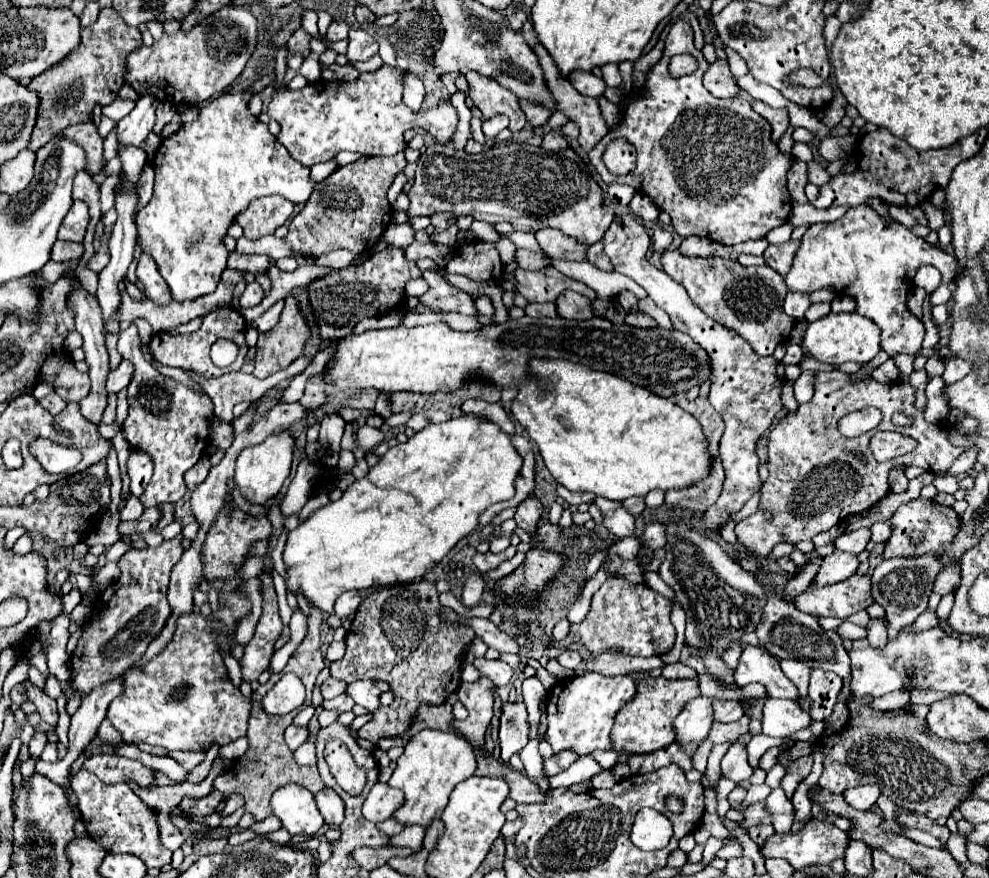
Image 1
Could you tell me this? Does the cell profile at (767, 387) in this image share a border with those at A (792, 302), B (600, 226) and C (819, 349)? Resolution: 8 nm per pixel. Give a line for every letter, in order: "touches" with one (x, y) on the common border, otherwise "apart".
A: apart
B: touches (608, 227)
C: apart

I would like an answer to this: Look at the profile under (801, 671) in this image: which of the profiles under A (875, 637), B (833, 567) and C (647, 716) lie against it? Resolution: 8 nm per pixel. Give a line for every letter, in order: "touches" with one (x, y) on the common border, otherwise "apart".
A: apart
B: apart
C: apart

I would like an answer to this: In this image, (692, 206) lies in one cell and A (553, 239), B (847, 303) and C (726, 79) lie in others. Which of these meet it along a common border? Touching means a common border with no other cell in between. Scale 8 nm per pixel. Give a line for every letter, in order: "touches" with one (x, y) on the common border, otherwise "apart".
A: apart
B: apart
C: touches (712, 93)

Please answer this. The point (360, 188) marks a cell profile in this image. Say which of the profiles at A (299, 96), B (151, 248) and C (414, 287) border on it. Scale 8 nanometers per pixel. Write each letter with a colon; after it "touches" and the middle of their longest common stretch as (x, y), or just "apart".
A: touches (383, 155)
B: touches (311, 193)
C: apart

